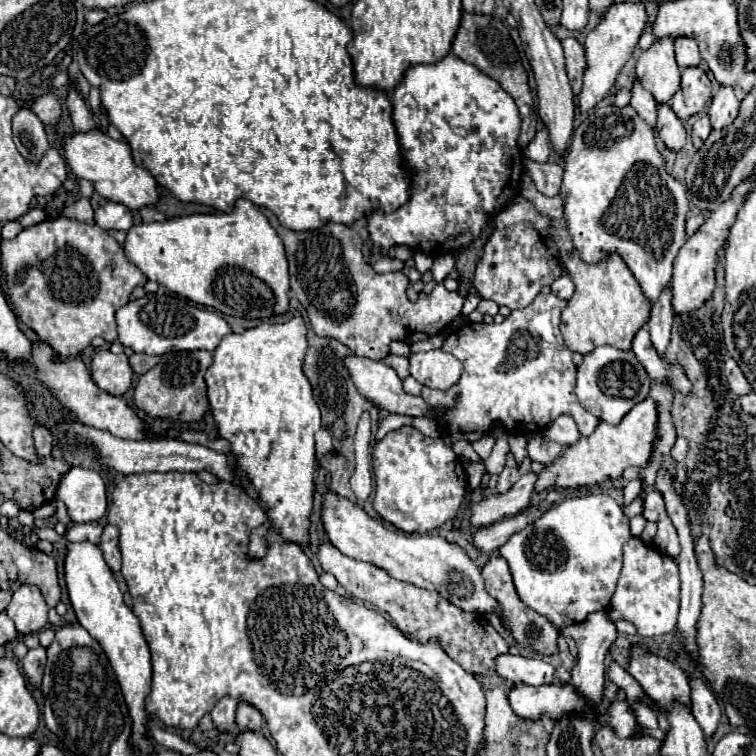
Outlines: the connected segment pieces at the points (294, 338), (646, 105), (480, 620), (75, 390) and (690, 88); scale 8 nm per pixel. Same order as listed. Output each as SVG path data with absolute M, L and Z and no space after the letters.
M299 315L283 323L261 323L245 333L231 333L221 339L213 351L213 365L205 373L207 397L211 403L213 421L219 437L231 443L231 455L235 469L253 483L261 503L267 509L267 523L251 529L249 535L249 559L263 559L269 543L267 533L277 533L285 543L297 543L303 551L309 547L309 527L313 509L313 473L315 473L315 433L321 429L319 407L313 399L309 379L303 375L303 357L307 351L307 327Z
M637 79L633 81L633 89L631 89L631 107L633 107L647 123L651 123L651 125L655 127L657 101L655 101L655 97L653 97L649 91L645 91L645 89L641 87L641 83L639 83Z
M331 543L319 545L317 559L319 559L323 571L335 575L339 585L349 595L367 601L381 613L389 615L391 621L403 633L407 633L413 639L419 639L419 643L437 639L441 643L443 651L447 651L447 655L451 655L451 659L455 659L465 671L471 671L473 675L483 675L485 671L495 671L495 659L499 655L509 653L509 643L491 627L491 623L483 615L465 613L435 591L419 589L411 583L397 581L397 579L389 577L383 569L379 569L371 563L355 561L355 559L343 555Z
M39 341L39 343L33 343L31 363L37 367L39 381L45 383L51 389L51 393L69 411L73 411L83 425L109 431L109 433L113 433L115 437L121 437L121 439L145 439L147 437L143 421L127 407L127 403L121 397L115 397L115 395L109 395L109 393L101 391L93 383L93 379L91 379L91 375L89 375L89 371L87 371L83 361L71 359L67 363L59 363L59 361L53 359L53 349L47 343Z
M685 67L681 69L681 87L667 101L667 105L675 111L679 119L687 119L703 111L709 97L711 97L711 81L707 73L701 67Z

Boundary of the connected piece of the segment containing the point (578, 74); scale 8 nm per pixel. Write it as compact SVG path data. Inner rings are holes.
M573 37L563 39L561 45L563 45L563 51L565 51L565 69L567 69L569 83L573 87L573 93L579 93L579 89L583 85L583 81L581 81L583 71L585 71L585 49Z

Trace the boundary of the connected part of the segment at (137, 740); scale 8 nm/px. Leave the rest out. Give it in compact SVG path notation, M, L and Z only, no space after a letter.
M89 541L81 543L67 543L67 555L65 555L65 581L71 605L77 613L79 623L89 631L91 637L95 637L103 651L109 657L109 663L117 675L117 681L121 685L121 691L125 695L125 701L129 705L129 713L133 719L133 735L131 741L141 749L141 753L149 753L151 743L147 737L147 713L143 707L145 697L151 689L151 657L147 641L143 639L139 619L135 613L125 605L123 593L119 591L119 585L113 577L113 571L107 567L103 553L97 545Z

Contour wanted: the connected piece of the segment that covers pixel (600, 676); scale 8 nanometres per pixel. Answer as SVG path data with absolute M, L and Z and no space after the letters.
M597 611L591 613L583 623L570 625L560 632L563 636L570 636L577 641L579 647L579 655L577 655L577 665L571 671L571 679L567 683L571 683L571 687L575 687L575 691L583 691L583 699L591 699L591 703L599 703L599 699L603 699L603 687L605 687L605 667L603 667L603 659L605 653L609 651L611 643L617 637L617 629L615 625L607 619L605 611Z

